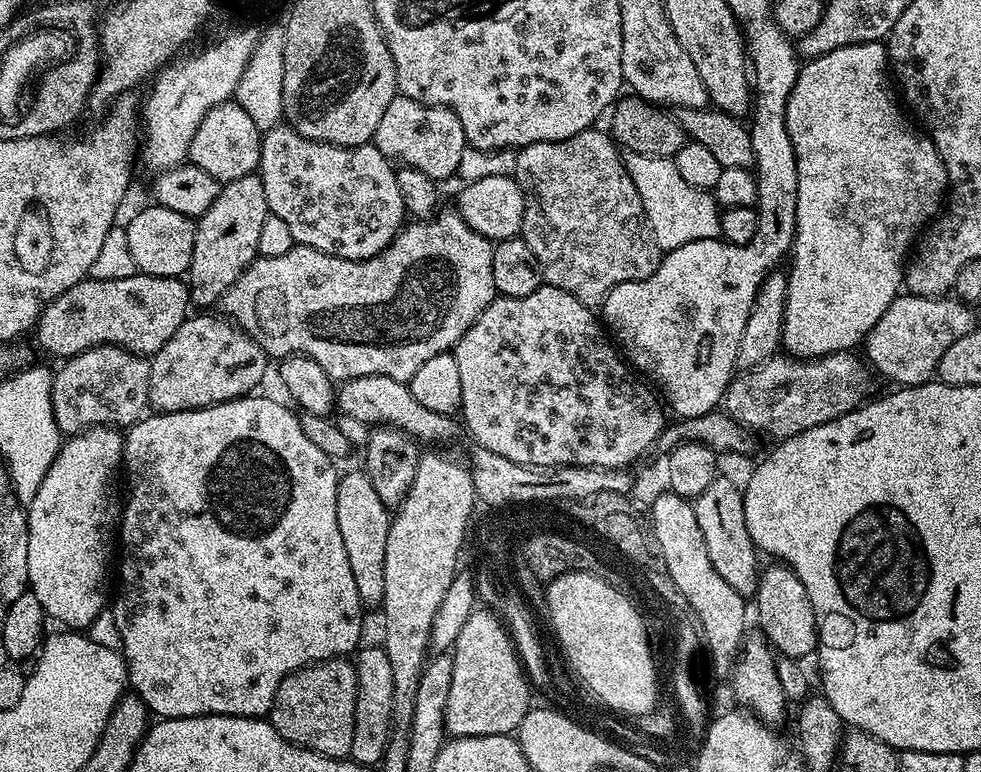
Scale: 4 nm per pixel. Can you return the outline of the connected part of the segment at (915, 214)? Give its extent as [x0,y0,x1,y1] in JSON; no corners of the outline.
[782,40,948,360]

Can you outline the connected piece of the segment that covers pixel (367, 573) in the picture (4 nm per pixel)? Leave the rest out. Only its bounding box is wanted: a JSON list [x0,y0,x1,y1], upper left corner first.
[336,471,390,609]

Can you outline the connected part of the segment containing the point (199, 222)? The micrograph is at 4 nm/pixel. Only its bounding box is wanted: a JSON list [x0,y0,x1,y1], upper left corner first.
[186,175,269,310]

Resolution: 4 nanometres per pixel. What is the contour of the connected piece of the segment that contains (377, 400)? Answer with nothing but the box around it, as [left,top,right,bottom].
[336,374,457,446]

